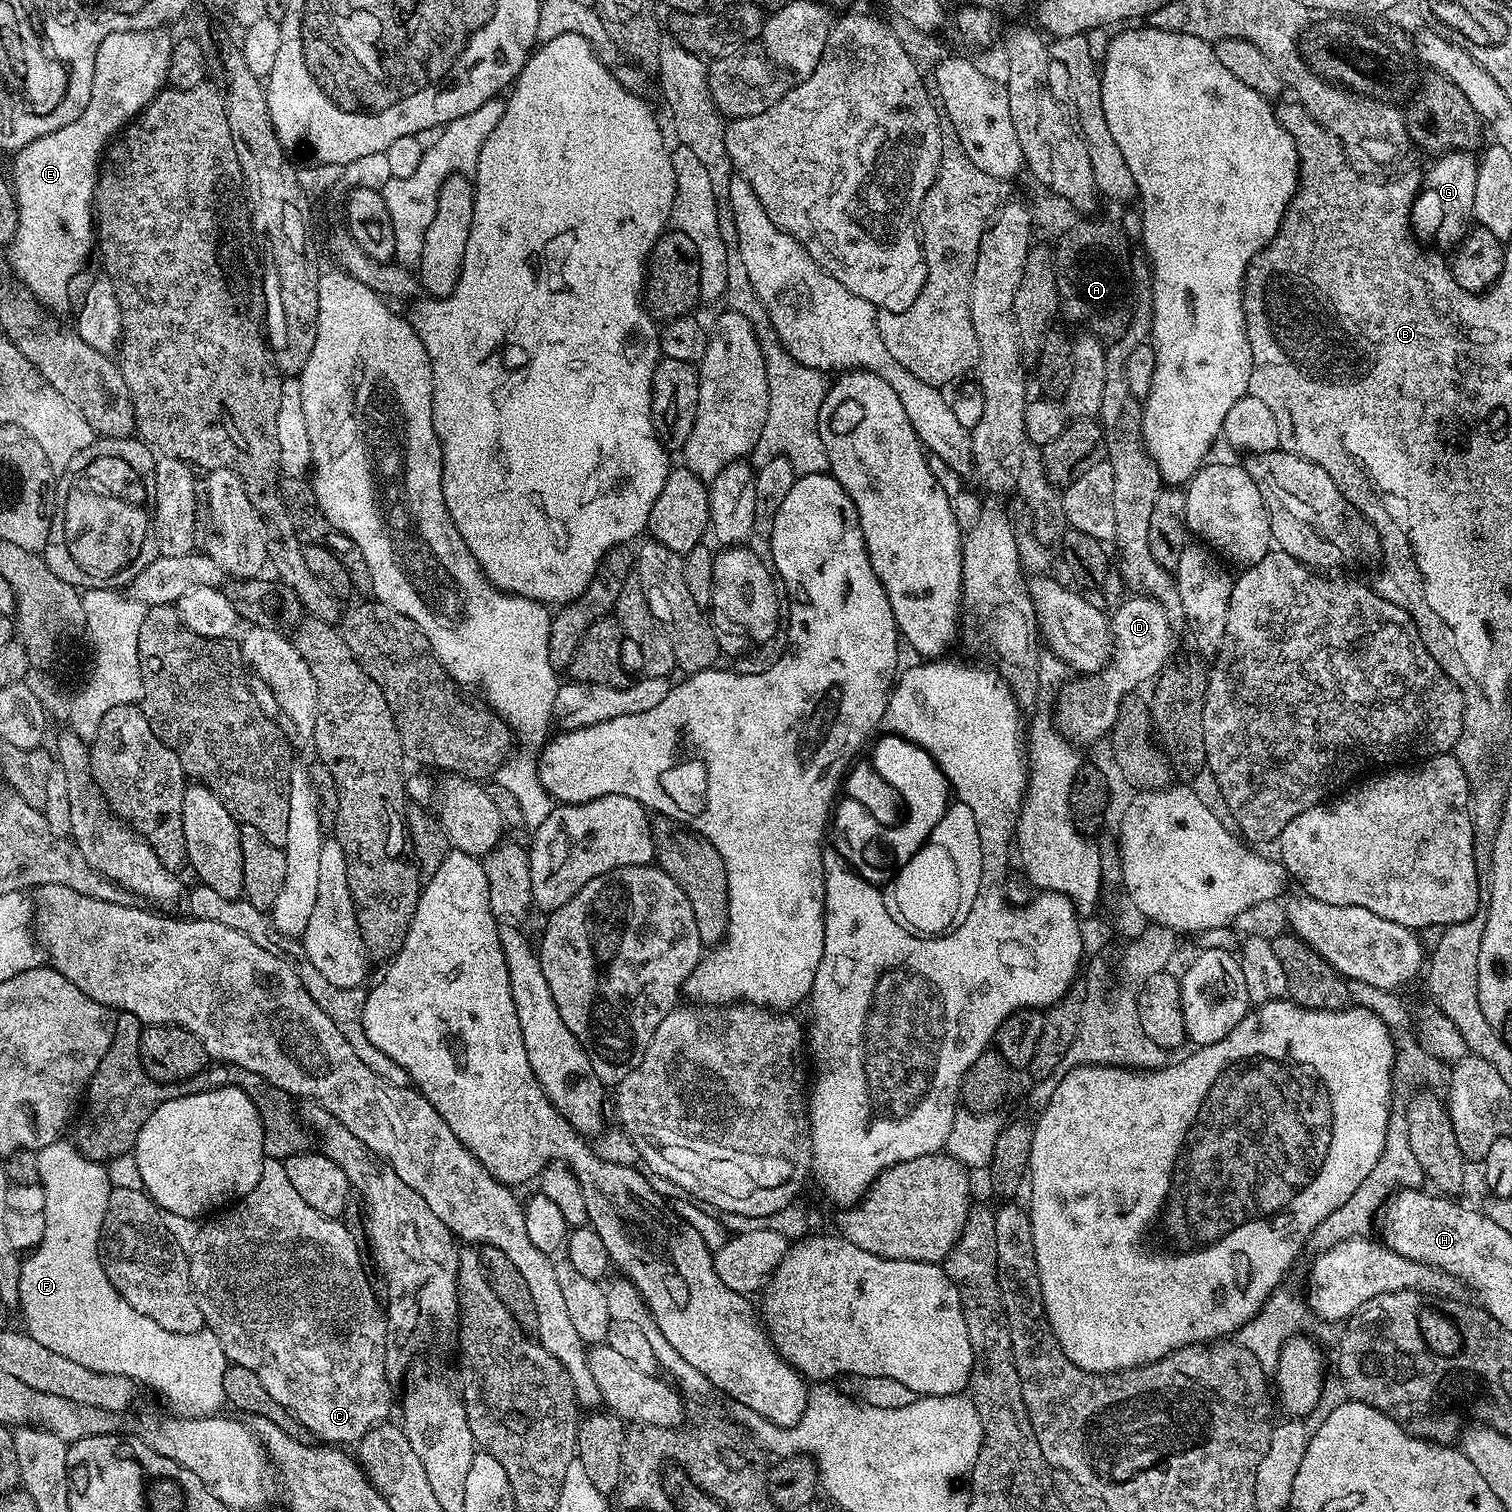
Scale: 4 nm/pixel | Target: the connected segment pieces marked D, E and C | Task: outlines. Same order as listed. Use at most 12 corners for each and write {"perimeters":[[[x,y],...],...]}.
{"perimeters":[[[1129,595],[1111,613],[1106,674],[1057,691],[1077,746],[1111,733],[1118,706],[1170,660],[1168,613]],[[173,33],[102,38],[79,118],[11,157],[11,275],[44,306],[93,255],[110,141],[168,84]],[[265,1159],[200,1224],[192,1293],[317,1441],[389,1419],[353,1229]]]}

